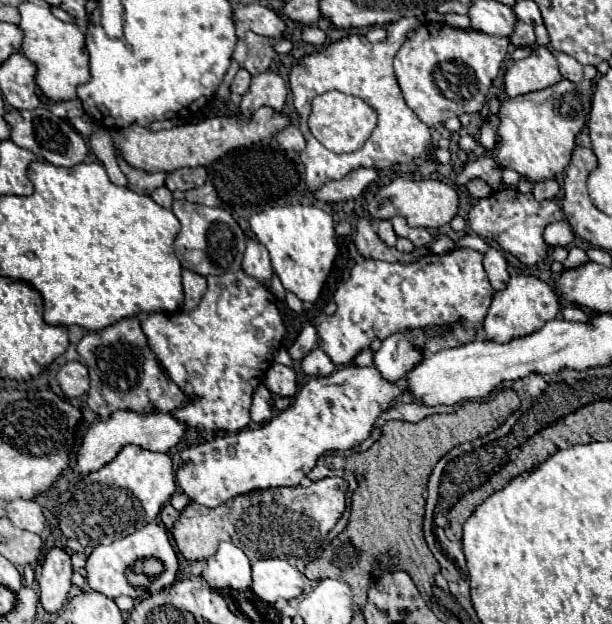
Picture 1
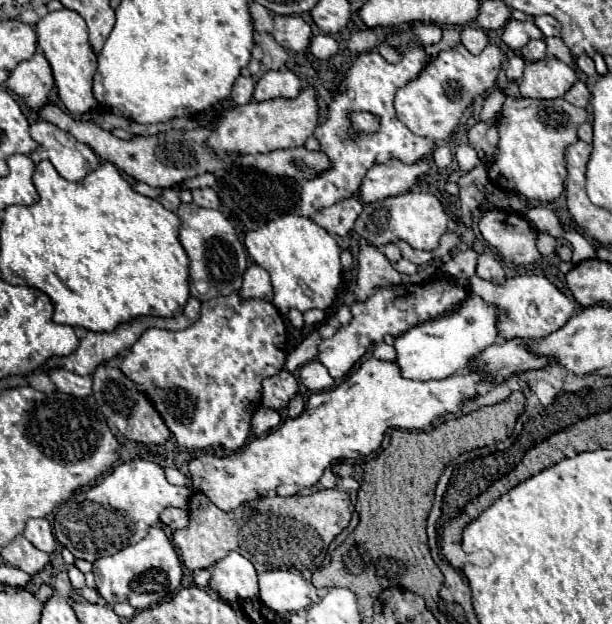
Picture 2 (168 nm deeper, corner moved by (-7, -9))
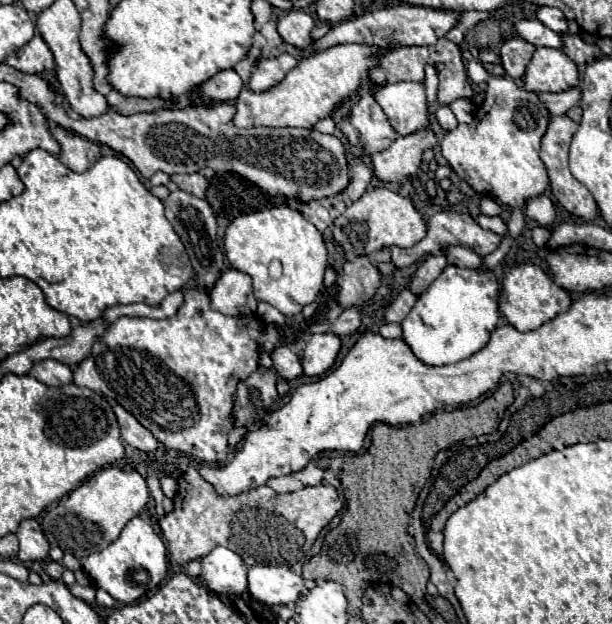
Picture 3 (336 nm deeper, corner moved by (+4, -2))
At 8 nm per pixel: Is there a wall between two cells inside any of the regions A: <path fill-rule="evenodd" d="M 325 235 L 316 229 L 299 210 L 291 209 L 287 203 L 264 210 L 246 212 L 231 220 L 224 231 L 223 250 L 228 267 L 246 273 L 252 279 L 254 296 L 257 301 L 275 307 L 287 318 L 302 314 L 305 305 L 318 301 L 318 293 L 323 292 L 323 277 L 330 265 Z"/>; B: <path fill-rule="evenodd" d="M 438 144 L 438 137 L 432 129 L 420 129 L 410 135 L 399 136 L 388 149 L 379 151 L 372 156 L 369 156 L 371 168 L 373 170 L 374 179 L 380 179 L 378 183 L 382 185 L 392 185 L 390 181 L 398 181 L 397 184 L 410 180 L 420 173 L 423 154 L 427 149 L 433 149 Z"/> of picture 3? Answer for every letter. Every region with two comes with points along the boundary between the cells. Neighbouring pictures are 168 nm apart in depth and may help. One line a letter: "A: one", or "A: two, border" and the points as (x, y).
A: one
B: one

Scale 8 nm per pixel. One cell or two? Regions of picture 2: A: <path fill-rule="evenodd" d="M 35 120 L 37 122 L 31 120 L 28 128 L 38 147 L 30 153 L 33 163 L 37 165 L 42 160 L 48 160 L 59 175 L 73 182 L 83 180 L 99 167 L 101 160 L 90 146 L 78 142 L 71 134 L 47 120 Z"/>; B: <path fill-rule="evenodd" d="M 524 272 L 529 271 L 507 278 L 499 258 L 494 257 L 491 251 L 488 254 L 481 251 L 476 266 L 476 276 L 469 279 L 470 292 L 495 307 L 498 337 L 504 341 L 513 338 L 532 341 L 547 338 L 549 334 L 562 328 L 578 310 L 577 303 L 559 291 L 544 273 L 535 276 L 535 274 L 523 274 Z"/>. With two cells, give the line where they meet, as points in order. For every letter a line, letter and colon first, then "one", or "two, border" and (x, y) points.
A: one
B: two, border (476, 275), (500, 284), (508, 279)

